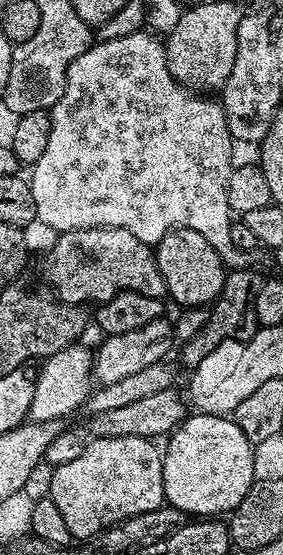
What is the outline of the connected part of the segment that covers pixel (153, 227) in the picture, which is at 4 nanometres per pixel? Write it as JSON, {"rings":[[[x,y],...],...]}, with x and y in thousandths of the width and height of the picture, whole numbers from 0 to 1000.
{"rings":[[[495,56],[470,63],[442,63],[442,70],[350,74],[325,79],[322,86],[304,88],[272,106],[258,106],[258,114],[237,124],[230,164],[216,171],[216,178],[201,178],[201,186],[173,200],[180,207],[173,259],[145,277],[145,286],[131,286],[106,306],[113,312],[110,319],[102,317],[102,332],[134,404],[170,405],[173,411],[194,413],[198,422],[240,420],[261,413],[311,413],[314,409],[438,413],[456,416],[456,423],[484,423],[484,431],[498,431],[498,438],[537,445],[558,441],[604,413],[678,413],[696,416],[696,423],[724,423],[739,445],[753,445],[753,452],[774,456],[774,465],[788,468],[788,476],[806,486],[869,485],[890,476],[890,458],[841,449],[823,438],[809,396],[802,398],[809,378],[795,368],[795,335],[823,303],[823,288],[816,290],[823,249],[802,227],[788,191],[770,180],[728,182],[717,177],[728,173],[636,153],[625,142],[611,142],[611,135],[597,135],[580,76],[558,65],[548,68],[530,63],[548,65],[530,58]]]}

